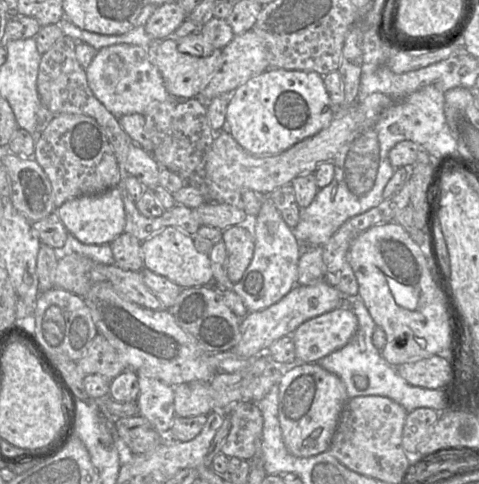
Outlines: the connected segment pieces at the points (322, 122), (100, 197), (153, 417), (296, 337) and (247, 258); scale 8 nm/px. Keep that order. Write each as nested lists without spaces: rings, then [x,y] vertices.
[[[269,68],[251,78],[228,97],[227,132],[257,156],[280,154],[314,136],[336,117],[323,77],[316,72]]]
[[[117,187],[102,193],[82,195],[68,200],[56,209],[56,212],[67,231],[84,244],[110,244],[124,232],[125,210]]]
[[[137,374],[139,415],[146,418],[161,436],[168,436],[174,420],[174,386]]]
[[[349,305],[339,307],[302,323],[292,334],[296,362],[317,363],[344,347],[358,328]]]
[[[250,222],[224,229],[222,240],[227,253],[228,277],[232,282],[238,282],[253,258],[255,239]]]

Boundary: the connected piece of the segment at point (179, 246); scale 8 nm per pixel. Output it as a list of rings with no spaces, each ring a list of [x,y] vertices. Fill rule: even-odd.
[[[165,227],[142,241],[141,251],[144,268],[168,278],[182,289],[208,286],[214,281],[209,256],[196,249],[192,235],[183,232],[177,227]]]

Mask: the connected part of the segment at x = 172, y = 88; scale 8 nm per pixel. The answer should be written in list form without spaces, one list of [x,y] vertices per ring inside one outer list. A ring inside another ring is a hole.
[[[168,37],[162,40],[153,40],[147,47],[150,62],[160,71],[166,90],[175,98],[194,98],[198,97],[206,87],[209,79],[217,70],[222,50],[214,49],[208,56],[196,57],[187,53],[180,52],[178,40]]]

